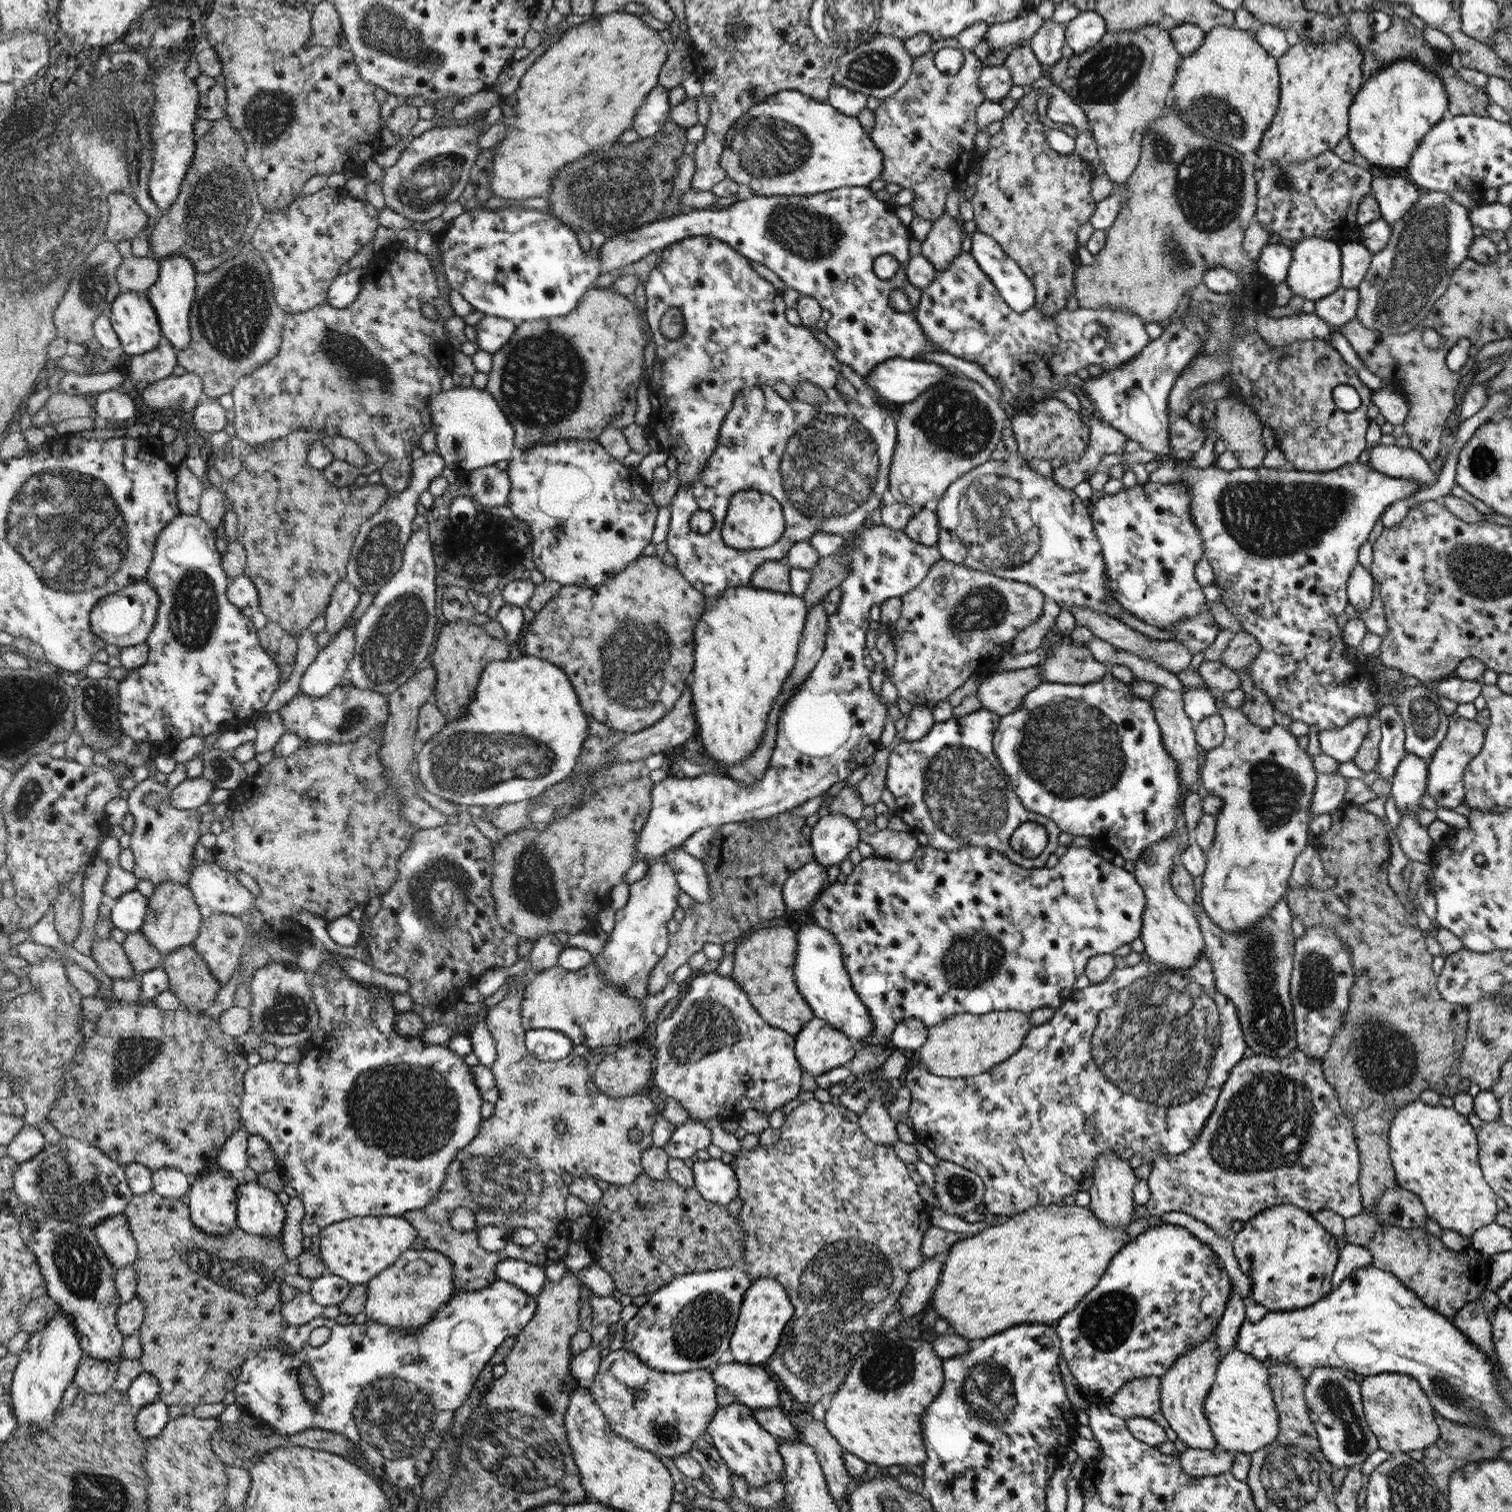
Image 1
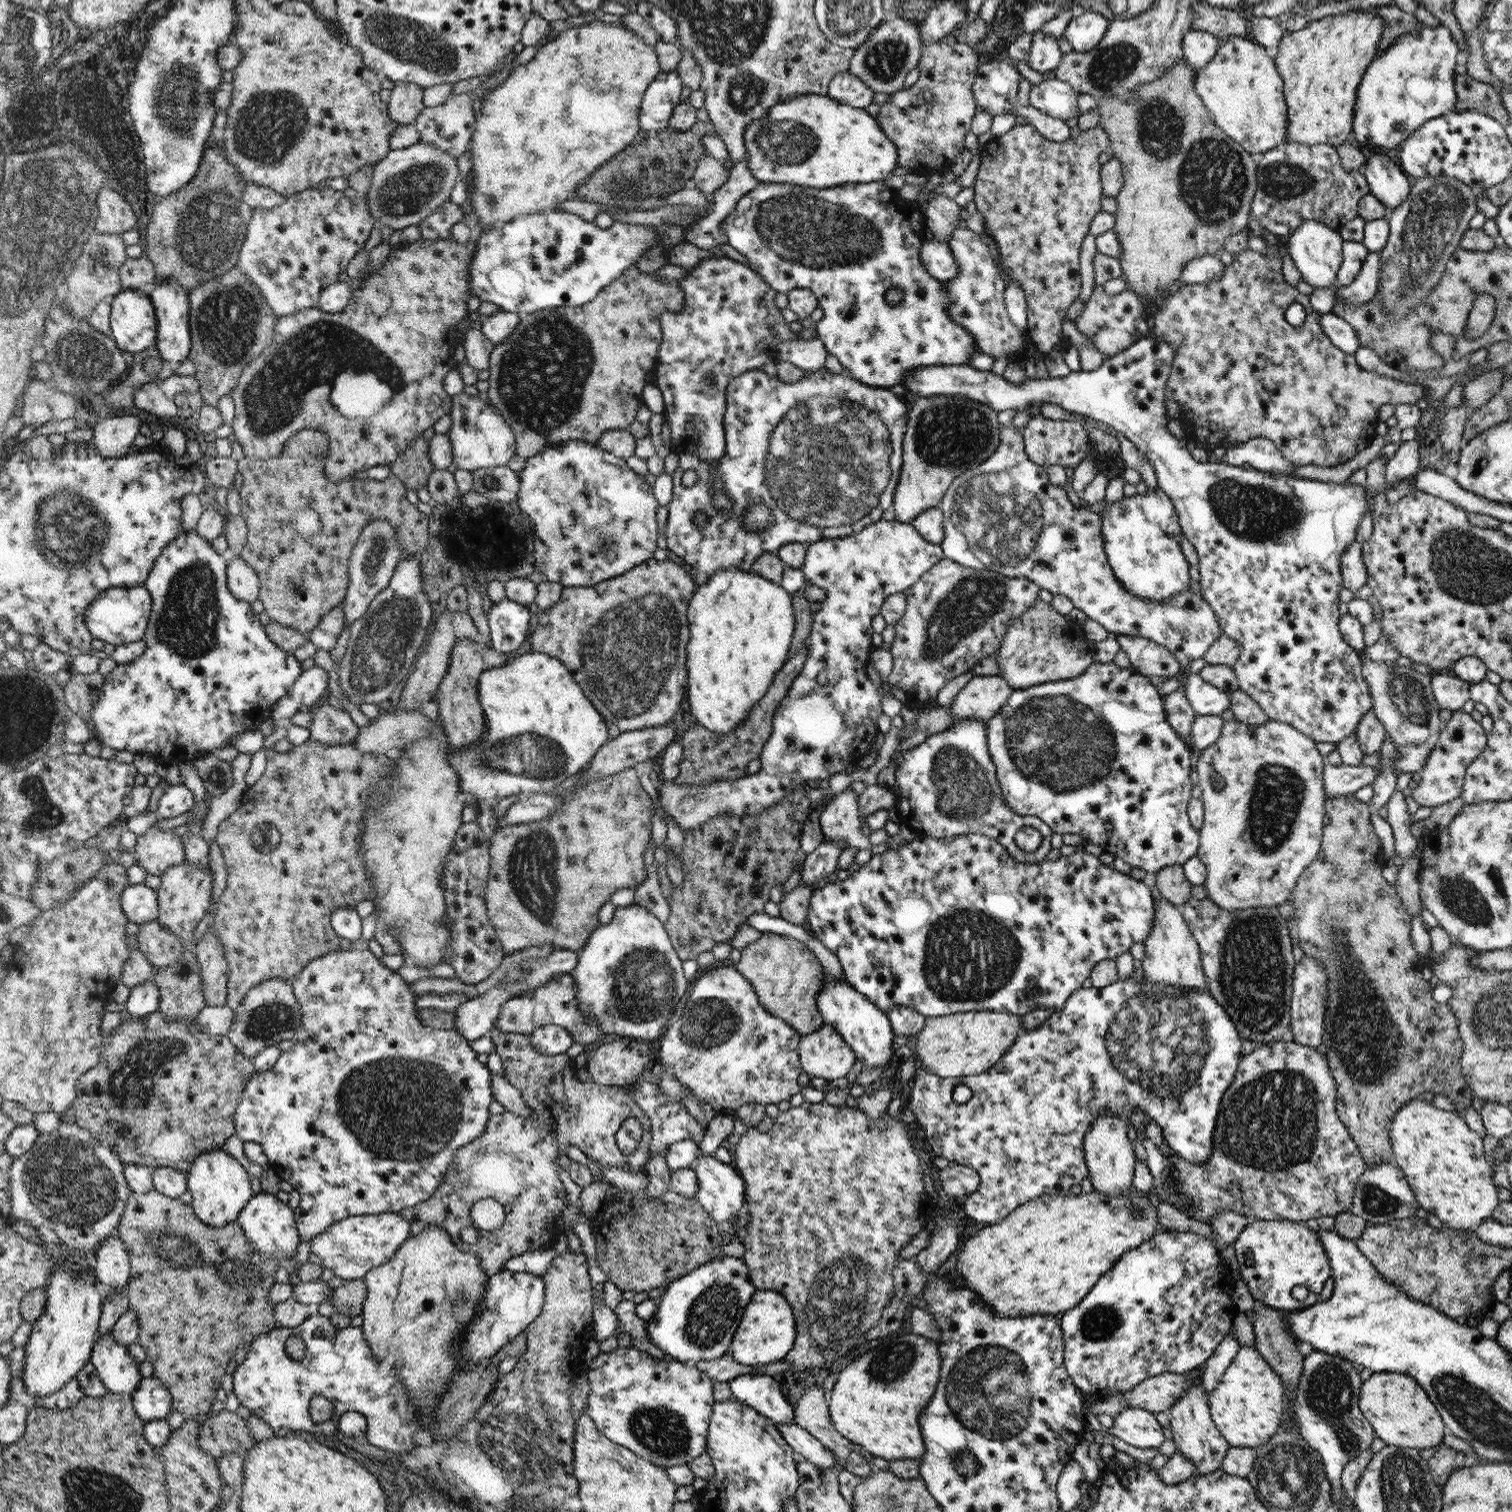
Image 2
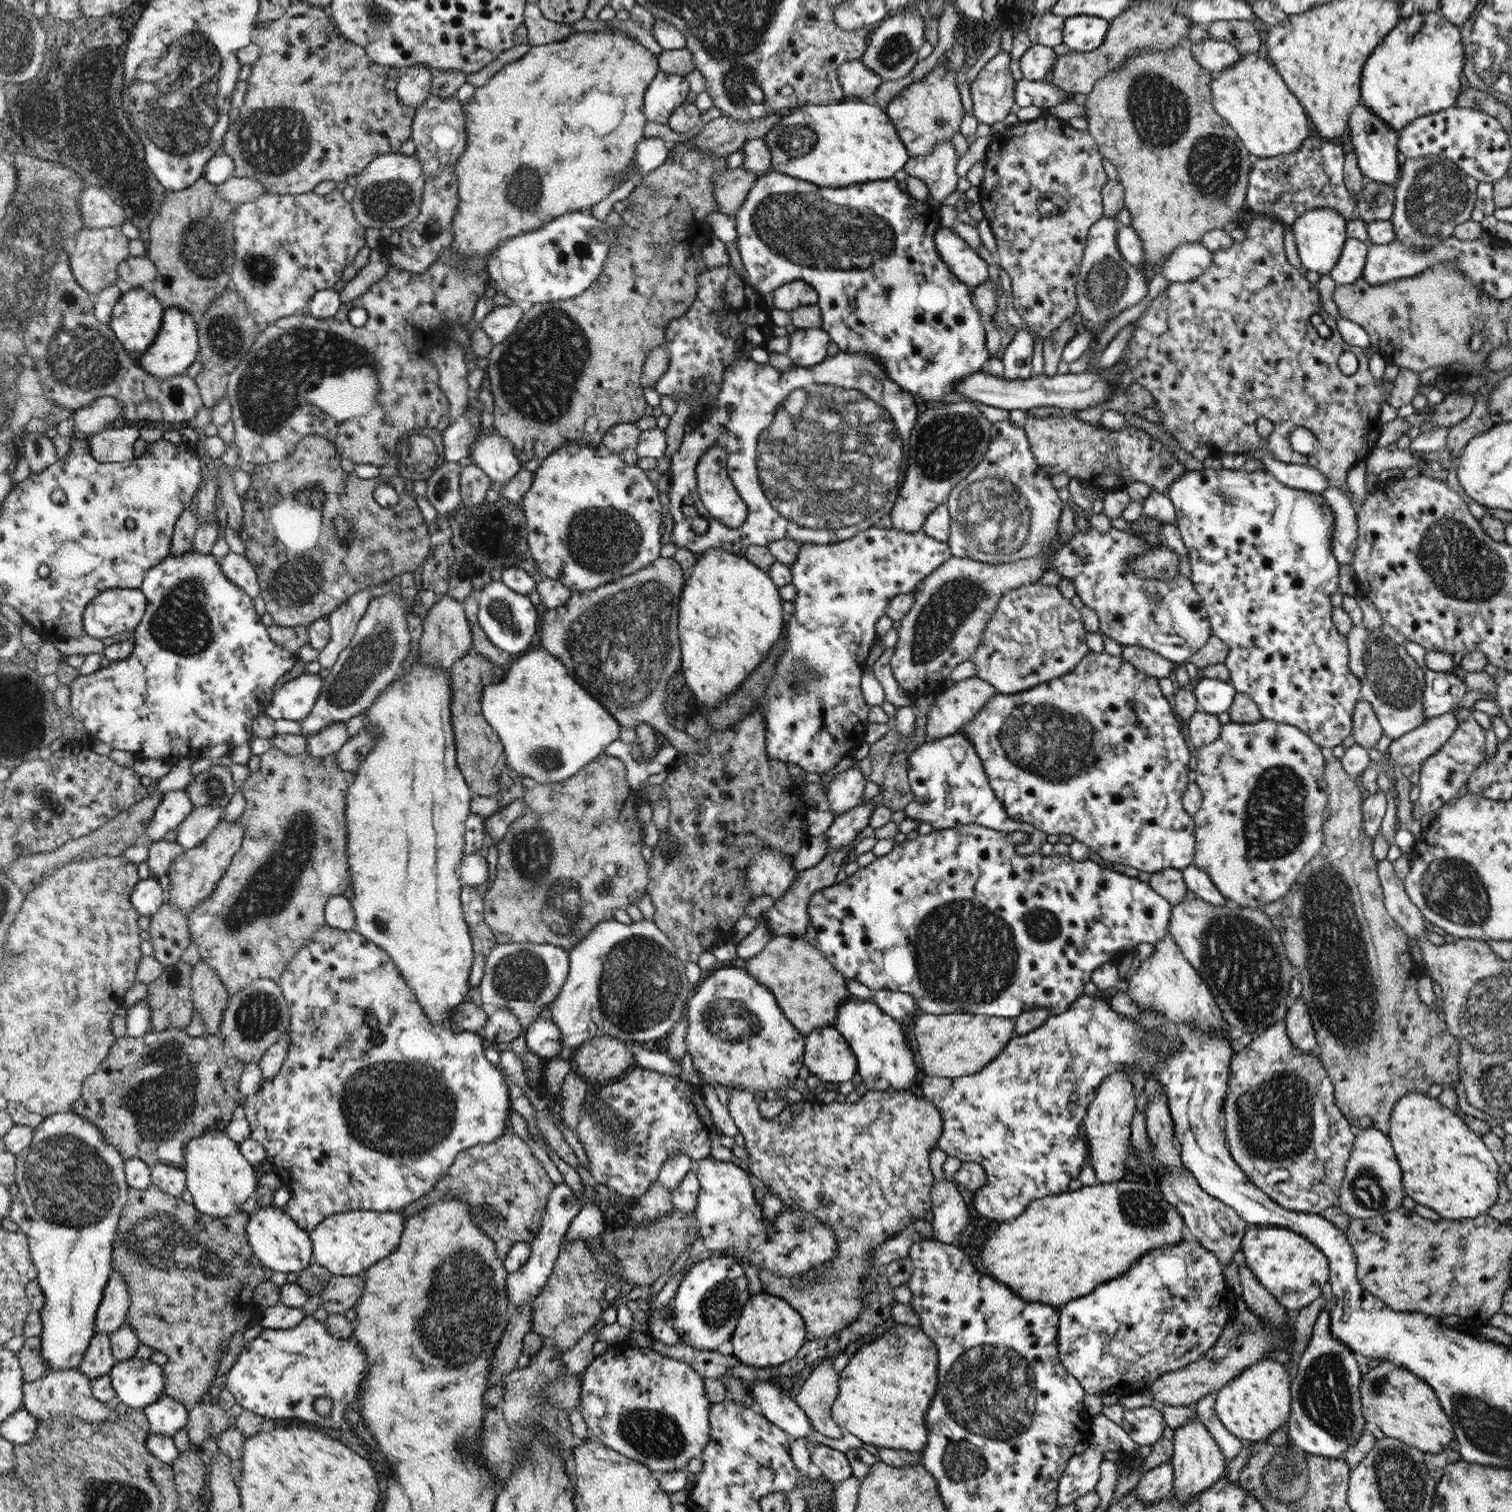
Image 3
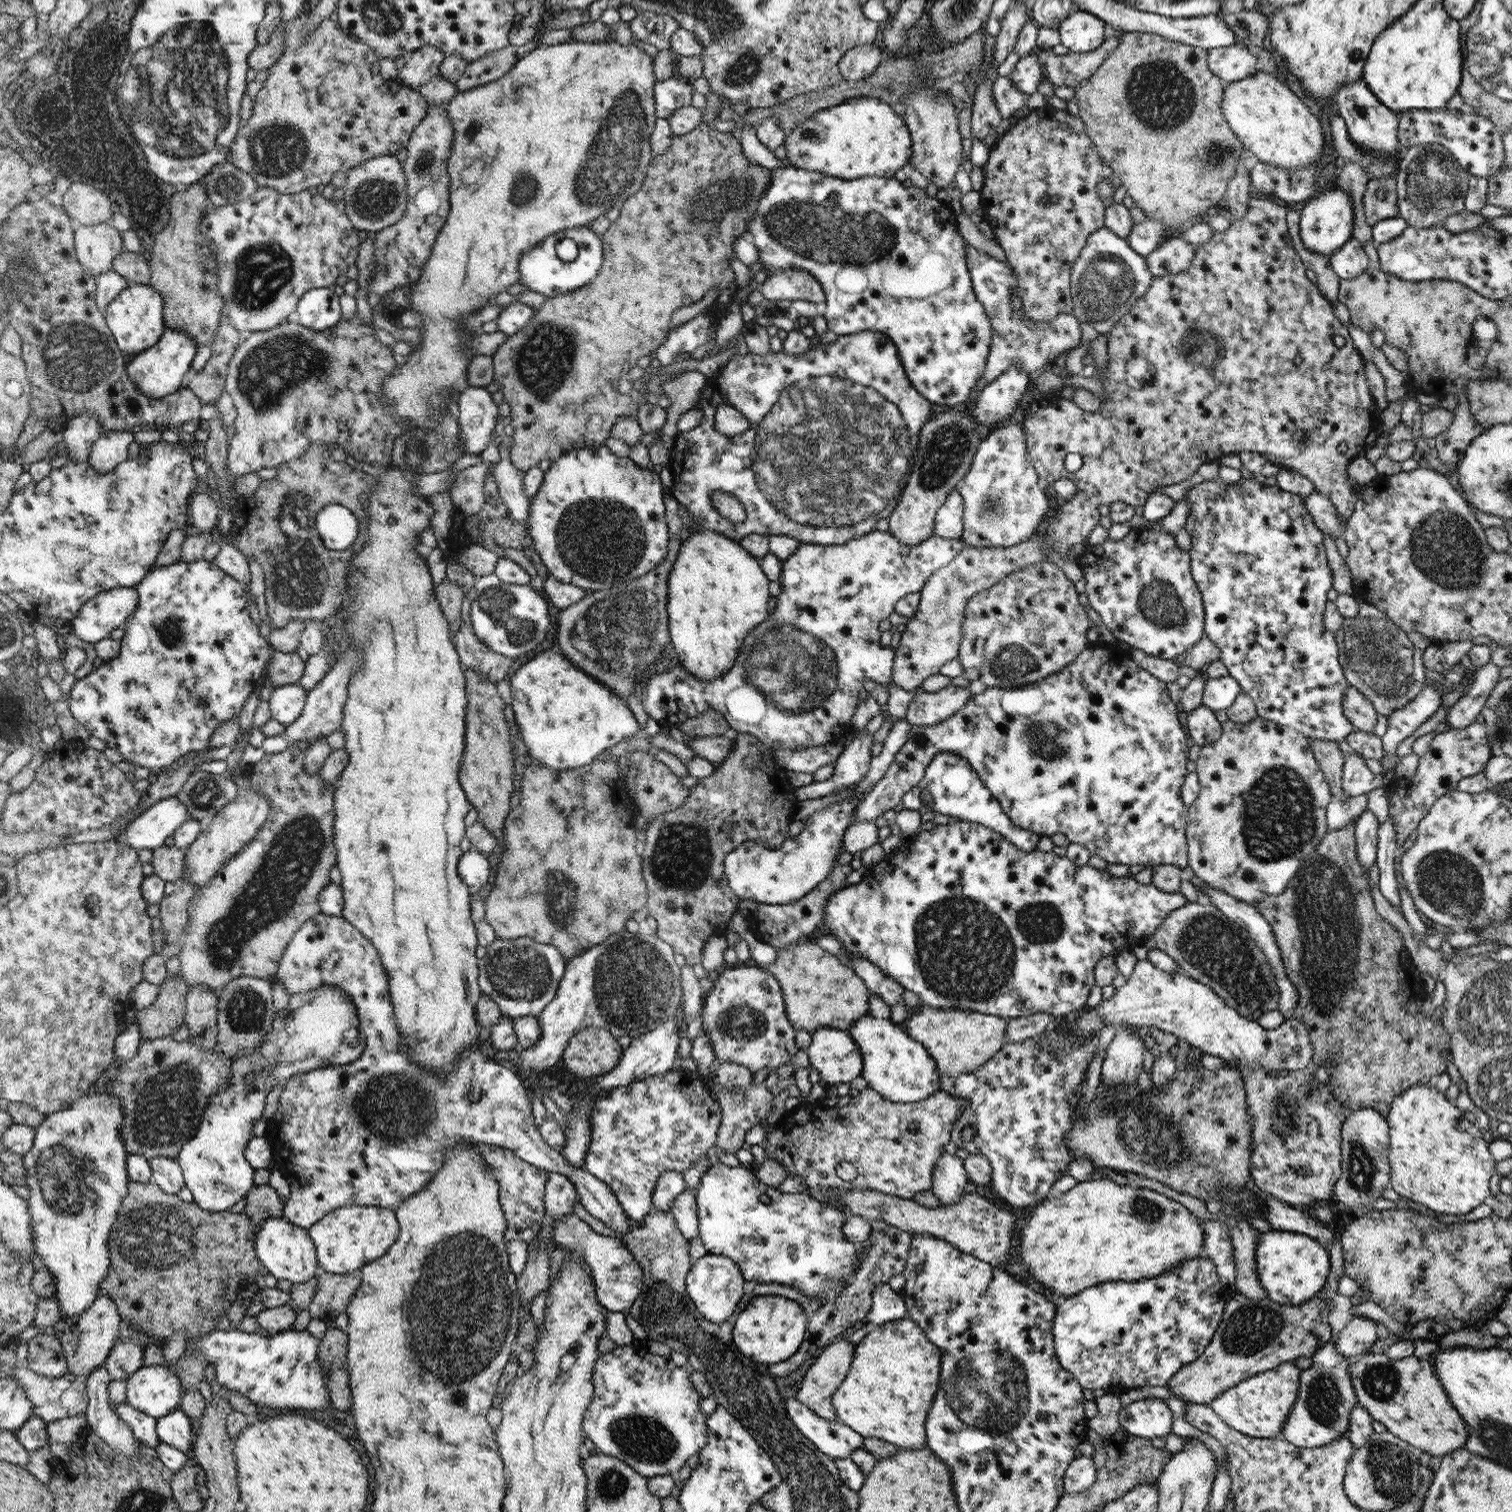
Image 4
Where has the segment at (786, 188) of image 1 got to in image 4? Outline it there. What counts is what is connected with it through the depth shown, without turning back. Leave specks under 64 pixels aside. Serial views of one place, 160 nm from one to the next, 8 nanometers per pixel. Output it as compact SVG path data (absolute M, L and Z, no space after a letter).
M855 97L848 102L822 109L814 116L797 122L792 130L786 132L783 142L786 157L792 167L820 172L842 180L856 180L864 176L894 177L897 170L911 162L914 154L912 143L910 129L902 113L896 113L891 105L873 97Z

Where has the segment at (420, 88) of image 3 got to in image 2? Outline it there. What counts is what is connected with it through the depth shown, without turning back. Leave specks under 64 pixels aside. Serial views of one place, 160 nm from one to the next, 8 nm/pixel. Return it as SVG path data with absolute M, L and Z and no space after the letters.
M414 83L396 84L388 104L391 119L399 122L400 125L413 124L425 107L423 92L424 90Z

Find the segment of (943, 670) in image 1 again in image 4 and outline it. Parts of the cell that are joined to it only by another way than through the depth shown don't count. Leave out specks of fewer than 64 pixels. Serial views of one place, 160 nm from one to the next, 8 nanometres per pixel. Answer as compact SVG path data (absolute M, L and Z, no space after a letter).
M1036 536L1010 548L965 547L947 567L936 571L919 592L918 608L900 636L900 644L895 650L895 666L892 667L892 682L907 691L920 690L926 686L929 677L941 672L945 663L958 658L969 599L981 590L992 588L1022 567L1047 562L1042 541L1042 536Z

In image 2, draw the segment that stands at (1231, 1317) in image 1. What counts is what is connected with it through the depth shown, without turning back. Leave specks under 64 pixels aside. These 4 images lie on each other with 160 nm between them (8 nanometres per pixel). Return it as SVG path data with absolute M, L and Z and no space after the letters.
M1230 1332L1218 1343L1213 1355L1206 1360L1203 1369L1202 1379L1205 1393L1210 1395L1212 1389L1220 1382L1225 1370L1232 1364L1232 1359L1239 1351L1240 1345Z

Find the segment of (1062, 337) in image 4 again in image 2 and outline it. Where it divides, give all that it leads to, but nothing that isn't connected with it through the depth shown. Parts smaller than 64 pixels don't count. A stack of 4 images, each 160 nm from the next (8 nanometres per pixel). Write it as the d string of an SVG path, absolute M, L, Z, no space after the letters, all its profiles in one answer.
M935 238L922 246L922 261L927 271L940 282L951 281L956 275L959 275L959 264L955 263L954 252L951 251L948 242L942 242Z

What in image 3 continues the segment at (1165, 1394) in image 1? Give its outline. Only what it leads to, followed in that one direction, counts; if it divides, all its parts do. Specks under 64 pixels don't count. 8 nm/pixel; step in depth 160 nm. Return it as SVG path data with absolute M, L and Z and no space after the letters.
M1198 1417L1186 1421L1173 1431L1173 1456L1169 1462L1173 1472L1173 1495L1180 1504L1186 1505L1222 1478L1226 1458L1208 1427Z

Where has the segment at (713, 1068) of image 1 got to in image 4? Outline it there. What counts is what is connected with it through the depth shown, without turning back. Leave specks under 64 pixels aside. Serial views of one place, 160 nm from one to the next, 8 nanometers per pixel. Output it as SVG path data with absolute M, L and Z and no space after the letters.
M729 966L720 971L714 981L711 995L703 999L703 1032L714 1046L714 1057L718 1062L735 1062L750 1072L762 1068L777 1069L790 1064L798 1052L796 1029L784 1012L784 994L780 982L767 969L759 966Z

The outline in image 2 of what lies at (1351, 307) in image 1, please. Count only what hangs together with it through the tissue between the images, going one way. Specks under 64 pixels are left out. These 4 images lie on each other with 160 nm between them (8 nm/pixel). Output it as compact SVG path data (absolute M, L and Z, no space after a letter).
M1370 252L1353 283L1348 286L1340 285L1337 288L1337 301L1346 301L1352 305L1372 301L1378 294L1380 269L1379 253Z

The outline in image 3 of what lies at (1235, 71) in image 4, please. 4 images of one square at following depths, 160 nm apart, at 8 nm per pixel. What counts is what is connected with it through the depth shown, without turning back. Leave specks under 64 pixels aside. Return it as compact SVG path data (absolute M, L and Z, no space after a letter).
M1216 39L1202 40L1198 44L1190 45L1196 63L1209 70L1213 78L1224 69L1232 68L1240 62L1242 54L1228 42Z

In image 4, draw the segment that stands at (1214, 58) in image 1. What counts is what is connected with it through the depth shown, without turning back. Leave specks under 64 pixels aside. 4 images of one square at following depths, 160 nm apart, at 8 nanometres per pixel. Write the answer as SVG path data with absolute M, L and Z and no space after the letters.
M1255 69L1254 74L1249 77L1230 83L1228 88L1223 90L1221 103L1222 114L1243 148L1252 152L1260 162L1286 170L1304 169L1319 162L1326 148L1320 119L1310 112L1308 106L1304 105L1304 100L1298 98L1287 84L1278 80L1274 75Z

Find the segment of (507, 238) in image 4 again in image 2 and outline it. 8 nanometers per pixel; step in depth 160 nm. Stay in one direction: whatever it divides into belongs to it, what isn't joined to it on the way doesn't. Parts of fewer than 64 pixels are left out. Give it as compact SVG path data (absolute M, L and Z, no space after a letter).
M596 20L579 27L573 27L562 31L556 39L549 41L544 47L536 51L536 56L524 65L518 65L512 74L502 83L480 94L482 98L482 113L475 117L475 131L472 135L468 152L472 154L472 171L475 172L475 187L470 192L470 200L467 202L474 206L474 212L478 215L478 224L482 231L494 228L498 223L510 222L516 217L556 211L557 205L564 202L570 196L574 197L575 188L583 185L600 166L608 164L612 158L618 156L620 151L635 143L635 136L642 128L639 124L639 116L642 114L642 102L647 89L652 81L662 73L659 64L659 56L652 45L644 42L643 38L636 36L632 30L624 28L616 23L605 23Z

